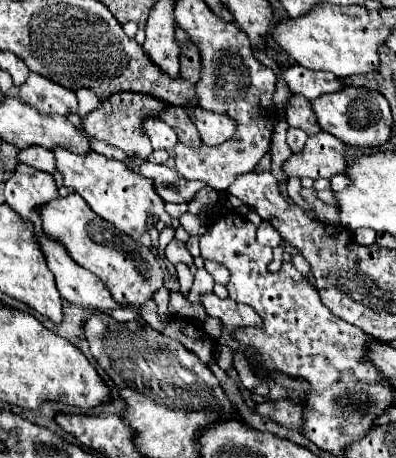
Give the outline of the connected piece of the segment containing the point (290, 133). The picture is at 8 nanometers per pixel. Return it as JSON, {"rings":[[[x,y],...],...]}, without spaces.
{"rings":[[[289,128],[287,130],[287,144],[289,144],[291,152],[301,152],[305,140],[307,140],[307,134],[303,130],[299,130],[299,128]]]}

